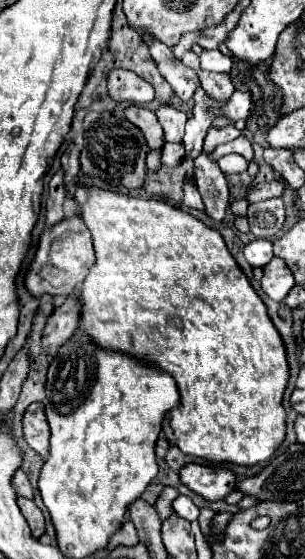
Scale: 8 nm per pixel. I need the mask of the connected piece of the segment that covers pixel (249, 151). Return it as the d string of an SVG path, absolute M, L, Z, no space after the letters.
M240 135L237 139L229 143L219 145L217 149L213 151L211 157L213 157L213 161L217 163L223 155L227 155L227 152L236 152L242 155L249 162L253 159L254 155L252 145L249 139L244 135Z

